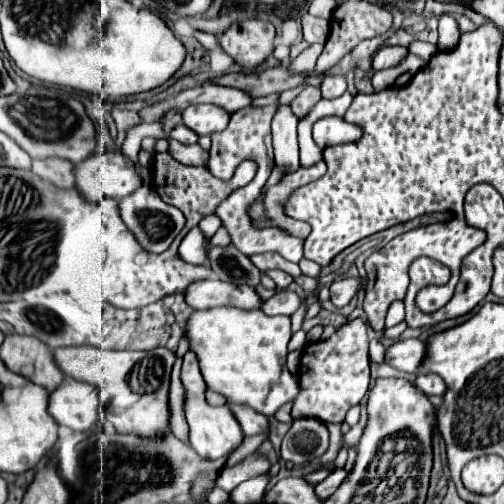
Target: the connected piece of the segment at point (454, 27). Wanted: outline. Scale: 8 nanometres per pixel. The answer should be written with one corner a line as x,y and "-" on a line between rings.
450,15
441,16
438,24
438,48
441,50
453,48
457,45
460,32
457,21

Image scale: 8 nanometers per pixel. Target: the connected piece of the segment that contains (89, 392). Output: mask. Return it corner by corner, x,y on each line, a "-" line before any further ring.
65,377
61,387
49,393
47,411
59,425
73,431
89,431
101,421
105,401
99,397
99,391
93,385

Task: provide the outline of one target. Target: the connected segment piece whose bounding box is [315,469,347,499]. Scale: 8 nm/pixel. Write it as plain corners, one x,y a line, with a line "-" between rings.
335,469
335,471
325,479
325,481
321,481
321,483
315,485
317,495
319,495
321,499
331,497
331,495
339,489
339,485
345,481
345,477
347,477
347,471
345,471
345,469

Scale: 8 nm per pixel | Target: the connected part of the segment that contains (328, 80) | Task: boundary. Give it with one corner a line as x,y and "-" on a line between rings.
325,75
323,83
321,83
321,93
323,93
325,99
341,97
345,91
347,91
347,81
345,81
345,77
331,77
331,75

